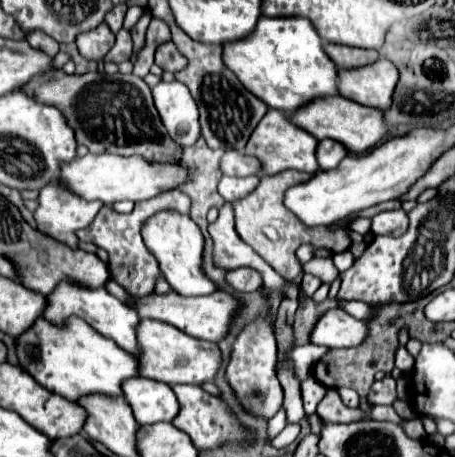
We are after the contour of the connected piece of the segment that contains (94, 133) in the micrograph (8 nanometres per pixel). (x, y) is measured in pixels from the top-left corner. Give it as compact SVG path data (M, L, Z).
M51 70L47 74L41 74L33 78L29 84L25 84L21 90L25 90L29 96L35 100L41 100L43 104L51 104L63 112L67 118L69 126L75 130L75 138L79 144L87 146L89 152L101 154L101 152L111 152L119 156L143 156L147 162L179 162L183 148L165 132L165 126L153 106L151 90L149 86L133 76L133 74L99 74L99 72L87 72L83 76L71 74L67 76L63 70Z

